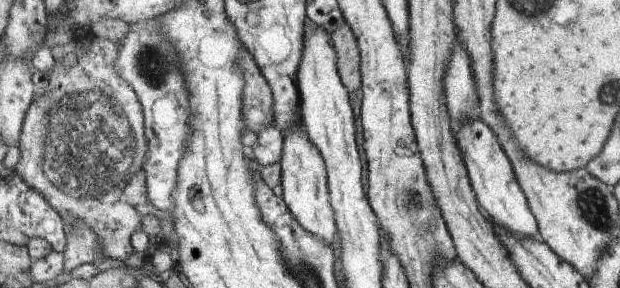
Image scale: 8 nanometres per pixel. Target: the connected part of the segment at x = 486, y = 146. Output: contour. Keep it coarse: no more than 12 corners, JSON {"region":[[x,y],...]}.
{"region":[[466,120],[455,136],[492,221],[542,239],[495,130]]}

